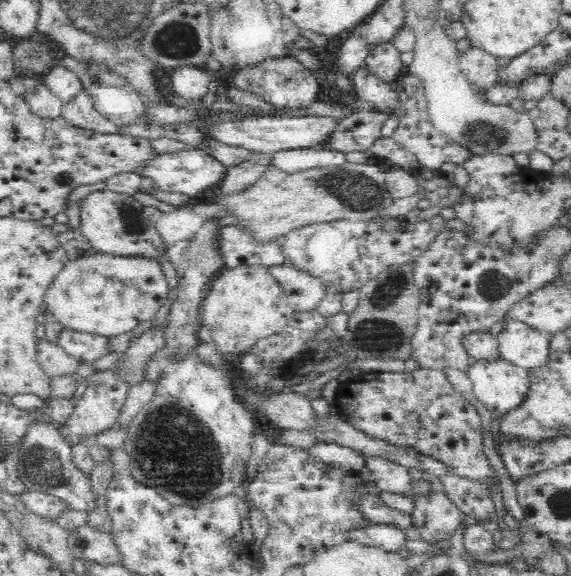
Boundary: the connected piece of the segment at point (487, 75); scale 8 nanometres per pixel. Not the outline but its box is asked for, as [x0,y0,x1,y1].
[459,46,500,88]

